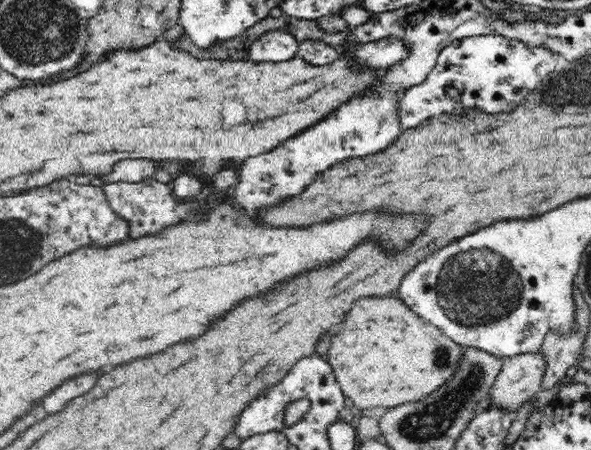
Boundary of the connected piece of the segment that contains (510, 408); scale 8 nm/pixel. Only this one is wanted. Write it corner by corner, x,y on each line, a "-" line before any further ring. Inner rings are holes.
540,352
521,354
511,358
503,358
503,366
496,376
492,389
489,389
488,402
484,407
495,407
509,413
516,413
524,402
531,400
536,392
542,390
541,381
546,369
546,363

